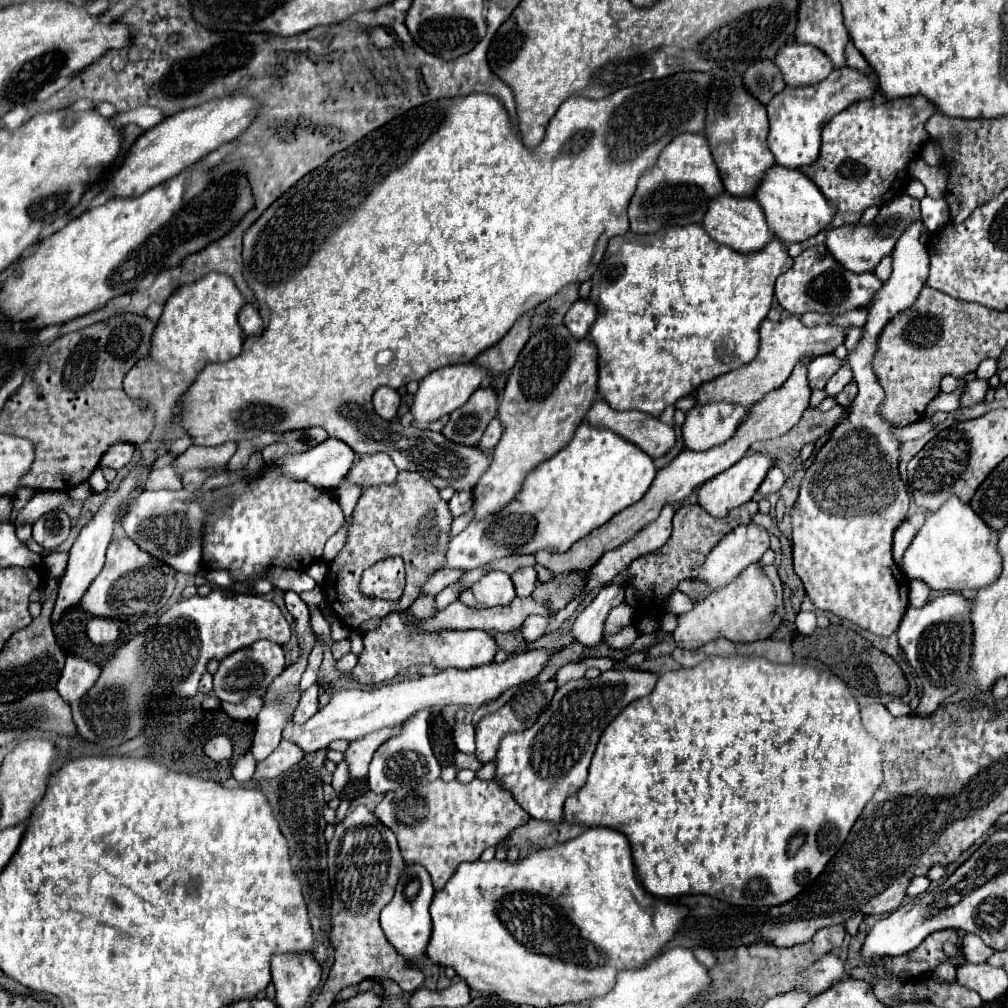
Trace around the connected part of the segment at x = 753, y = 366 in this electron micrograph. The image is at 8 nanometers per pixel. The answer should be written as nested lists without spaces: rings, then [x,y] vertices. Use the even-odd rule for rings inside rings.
[[[787,317],[783,321],[769,321],[765,319],[761,323],[761,345],[757,357],[743,365],[741,369],[735,369],[723,377],[717,377],[715,381],[703,383],[697,391],[697,403],[709,403],[709,401],[727,401],[737,403],[743,407],[755,405],[761,401],[769,391],[781,387],[787,377],[791,375],[793,367],[807,355],[807,357],[819,357],[823,353],[833,353],[837,345],[845,343],[847,329],[835,329],[833,325],[817,325],[817,327],[805,327],[797,317]]]

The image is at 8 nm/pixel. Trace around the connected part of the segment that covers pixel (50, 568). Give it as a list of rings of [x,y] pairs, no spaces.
[[[51,552],[44,559],[46,573],[51,578],[61,577],[68,562],[67,552]]]

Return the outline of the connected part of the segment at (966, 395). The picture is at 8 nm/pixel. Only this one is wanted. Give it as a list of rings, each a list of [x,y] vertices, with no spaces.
[[[975,379],[975,381],[969,381],[965,387],[963,387],[963,393],[961,393],[961,407],[971,407],[975,403],[981,403],[985,399],[985,393],[989,389],[989,383],[983,381],[983,379]]]

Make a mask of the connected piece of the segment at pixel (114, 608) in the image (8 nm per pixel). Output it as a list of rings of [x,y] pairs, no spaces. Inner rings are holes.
[[[129,537],[113,541],[107,549],[103,571],[95,577],[81,599],[81,609],[91,617],[107,617],[129,623],[127,619],[141,619],[145,615],[159,615],[175,589],[175,571],[141,551]]]

